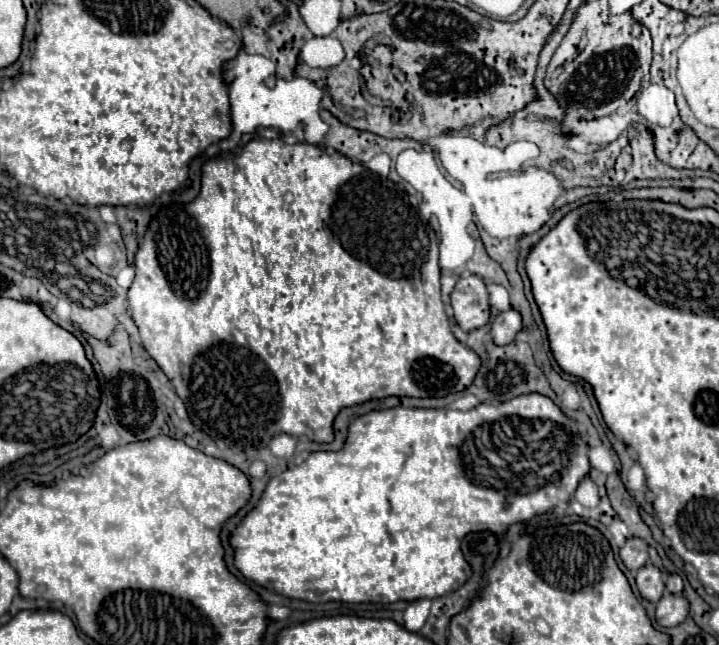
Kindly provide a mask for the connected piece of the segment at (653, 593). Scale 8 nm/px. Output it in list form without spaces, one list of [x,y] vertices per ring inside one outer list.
[[[645,564],[643,568],[639,568],[637,572],[637,590],[639,594],[649,600],[649,602],[659,602],[663,590],[665,590],[665,584],[663,584],[663,578],[661,578],[661,572],[659,568],[655,568],[653,564]]]

